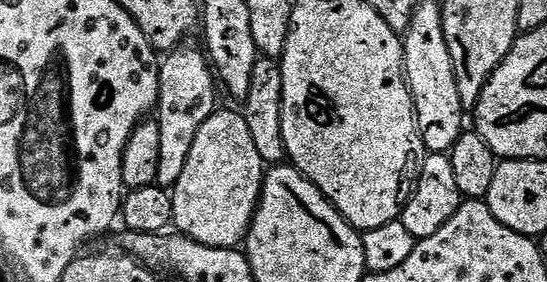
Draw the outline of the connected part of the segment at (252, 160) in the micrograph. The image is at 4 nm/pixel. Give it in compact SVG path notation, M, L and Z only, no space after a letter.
M218 110L199 126L199 134L195 138L195 146L191 146L191 154L187 154L187 166L183 166L183 174L179 174L179 182L171 190L173 198L172 227L180 235L203 246L216 248L237 248L244 245L253 225L253 216L257 213L257 203L261 201L261 187L265 184L267 165L259 158L259 150L251 138L251 130L247 130L247 122L240 111L224 112Z

